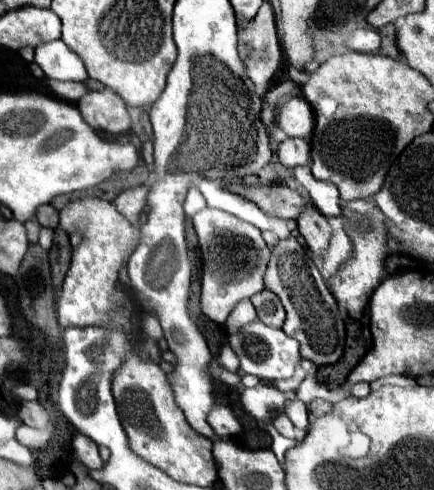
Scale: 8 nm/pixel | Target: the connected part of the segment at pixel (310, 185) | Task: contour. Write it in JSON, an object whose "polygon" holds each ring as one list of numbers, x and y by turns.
{"polygon":[[310,166,294,168,294,176,306,188,306,192,310,194,310,200,314,202,320,214,324,214,326,218,340,216,340,194,332,182,316,180,310,172]]}

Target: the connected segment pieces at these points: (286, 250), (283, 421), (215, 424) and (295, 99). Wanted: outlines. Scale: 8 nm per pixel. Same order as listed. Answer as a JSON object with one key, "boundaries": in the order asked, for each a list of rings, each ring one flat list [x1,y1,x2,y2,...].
{"boundaries":[[[286,238,272,246,272,258,266,268,264,288,280,296,282,306,286,310,284,332,300,342,302,358,314,362,316,366,324,366,334,364,342,356,346,340,344,320,324,278,320,276,314,262,310,260,302,244,298,244,296,238]],[[286,416,286,418,276,418,274,426,276,426,276,430,278,430,282,436,294,438,294,426,292,426,292,422,290,422,288,416]],[[214,406,210,410,210,414,208,414,208,424,212,426,214,434,220,436,220,438,234,436,234,434,238,434,242,430,240,422,236,420,234,412,228,406]],[[294,94,278,104,276,124,286,132,288,138,308,140,314,128,314,112,302,96]]]}

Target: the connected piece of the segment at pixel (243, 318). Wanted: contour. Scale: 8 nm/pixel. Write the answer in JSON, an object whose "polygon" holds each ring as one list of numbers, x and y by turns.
{"polygon":[[242,300,236,304,236,328,242,328,244,324,256,320,256,310,248,300]]}

